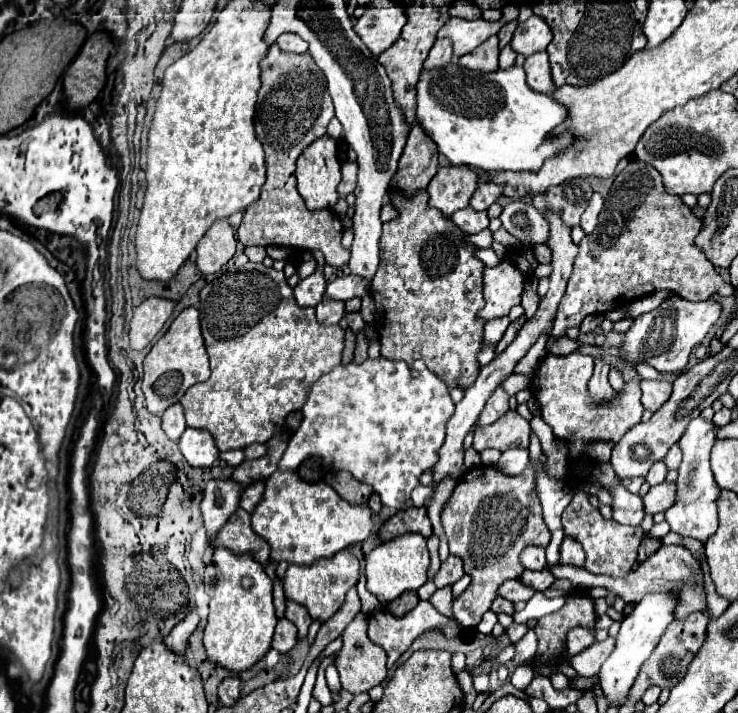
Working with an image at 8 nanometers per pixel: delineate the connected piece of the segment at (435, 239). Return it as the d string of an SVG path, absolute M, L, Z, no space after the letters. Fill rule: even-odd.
M396 189L388 191L390 205L398 211L398 217L384 223L380 237L380 267L372 279L370 293L376 303L376 319L372 323L374 331L380 337L382 357L400 359L412 365L422 359L426 367L438 375L448 387L468 389L478 377L478 353L482 349L482 329L486 321L478 321L478 311L484 305L482 297L482 261L474 257L476 245L468 243L464 235L450 217L438 213L428 205L428 193L418 191L410 197L398 193Z

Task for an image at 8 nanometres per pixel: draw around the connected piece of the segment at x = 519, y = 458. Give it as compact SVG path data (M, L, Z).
M510 449L510 451L504 451L500 461L496 463L496 469L508 477L516 477L516 475L522 475L526 471L530 463L530 457L528 457L528 451L526 449Z

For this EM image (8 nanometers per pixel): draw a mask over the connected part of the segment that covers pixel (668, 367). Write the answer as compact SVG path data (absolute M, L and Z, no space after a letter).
M672 293L664 299L654 311L638 315L632 321L632 327L624 333L624 341L620 345L620 361L628 367L636 367L638 363L646 363L656 371L684 371L688 363L690 351L702 343L708 331L716 325L722 315L722 305L714 299L706 301L686 301L682 295Z

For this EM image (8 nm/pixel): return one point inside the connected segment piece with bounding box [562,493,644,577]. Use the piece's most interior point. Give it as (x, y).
(610, 549)

